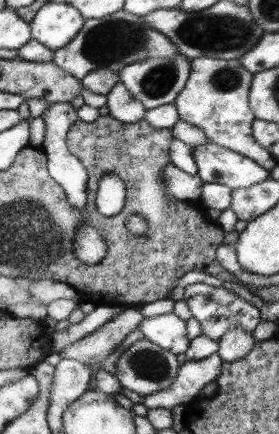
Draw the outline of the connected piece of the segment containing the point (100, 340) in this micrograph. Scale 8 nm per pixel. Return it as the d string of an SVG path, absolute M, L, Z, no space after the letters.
M138 305L119 306L121 310L113 314L107 323L97 327L93 333L77 339L77 341L63 347L60 357L71 359L77 363L83 363L90 368L89 391L95 390L94 374L103 370L100 362L108 357L108 353L119 345L125 336L131 334L131 330L138 329L143 314Z

